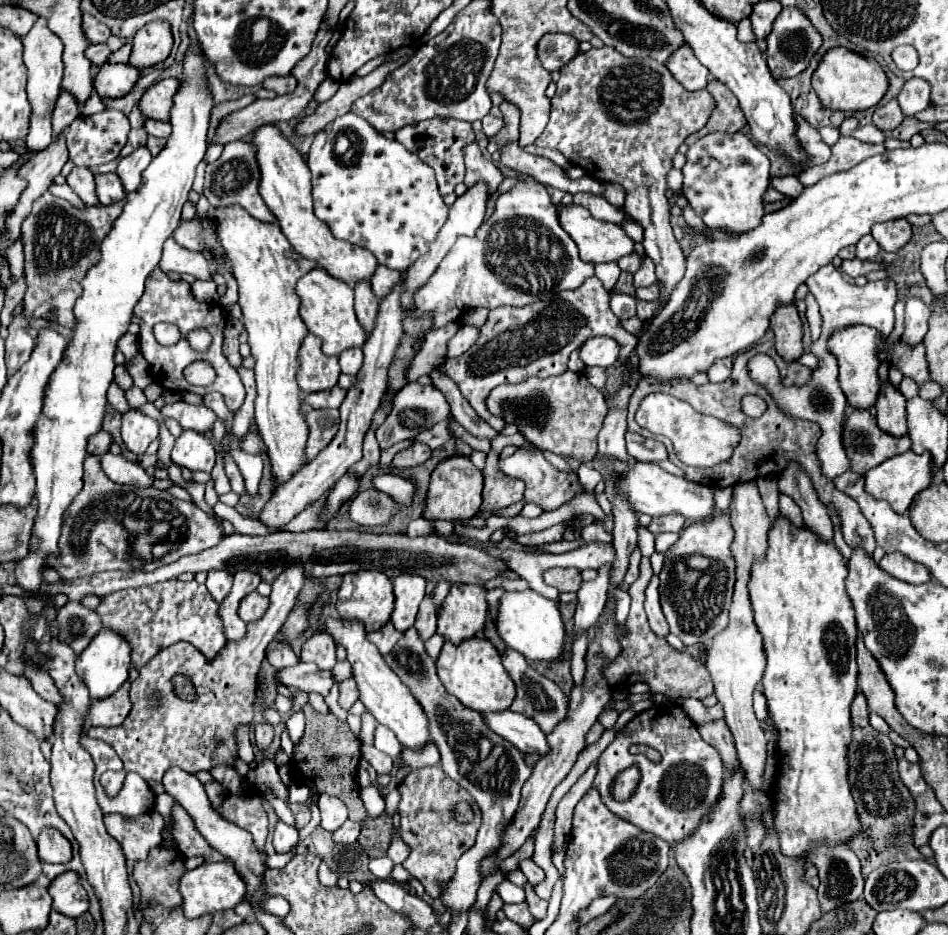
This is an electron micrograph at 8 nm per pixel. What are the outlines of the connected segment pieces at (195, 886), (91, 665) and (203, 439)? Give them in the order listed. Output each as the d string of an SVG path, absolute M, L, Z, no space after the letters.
M222 860L222 862L212 862L212 864L202 864L190 872L186 872L182 876L180 882L180 892L184 896L184 904L182 910L186 914L186 918L198 918L202 914L212 914L216 910L228 910L234 908L246 894L246 884L242 882L242 878L238 876L238 872L234 870L230 860Z
M102 628L98 636L90 642L90 646L76 658L76 674L80 676L82 684L90 692L90 700L102 700L114 694L128 678L130 670L130 646L118 634Z
M184 430L172 448L172 460L188 470L210 472L216 464L216 450L208 436L196 430Z

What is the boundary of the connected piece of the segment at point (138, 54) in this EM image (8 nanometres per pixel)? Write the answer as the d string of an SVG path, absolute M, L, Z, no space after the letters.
M156 20L142 26L134 34L130 64L136 68L150 68L164 62L172 50L172 26L166 20Z

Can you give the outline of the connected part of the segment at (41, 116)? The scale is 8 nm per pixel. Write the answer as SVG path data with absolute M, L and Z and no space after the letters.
M38 18L32 30L22 38L24 44L24 64L28 68L28 98L32 104L32 118L30 118L30 134L26 138L26 146L34 152L44 150L52 144L52 124L50 114L56 106L56 98L60 94L60 80L62 80L62 40L48 28L46 18Z

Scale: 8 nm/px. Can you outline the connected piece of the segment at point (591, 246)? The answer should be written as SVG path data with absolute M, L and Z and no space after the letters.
M558 204L558 220L560 226L570 234L570 238L576 242L578 250L580 250L580 258L588 260L588 262L610 262L610 260L618 260L626 254L630 254L634 250L634 242L626 236L626 232L618 226L618 224L610 224L604 220L594 218L584 206L578 204Z

